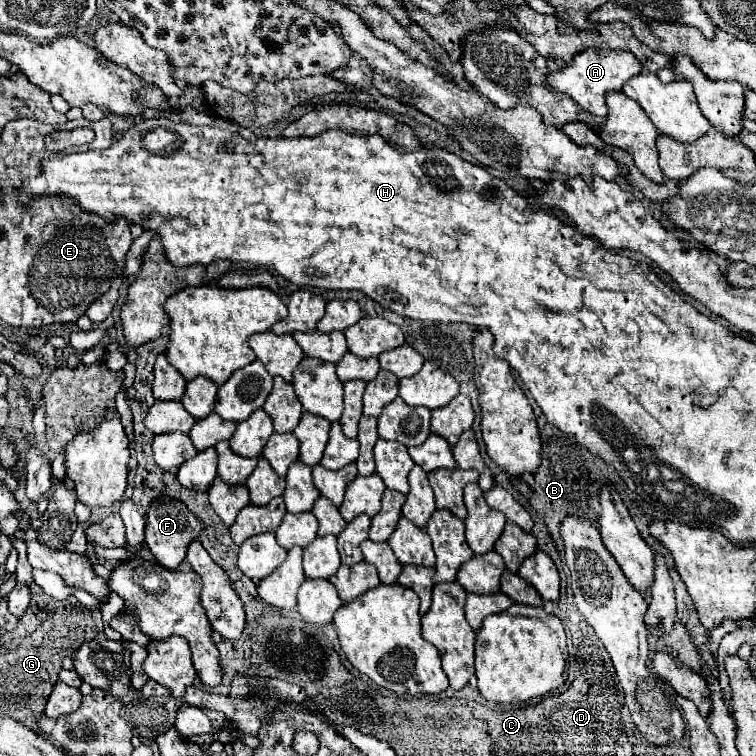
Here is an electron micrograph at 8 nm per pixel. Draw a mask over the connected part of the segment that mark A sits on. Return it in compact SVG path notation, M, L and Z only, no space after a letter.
M587 49L579 55L573 57L573 61L561 69L559 73L551 73L547 77L547 83L575 99L587 113L597 115L597 117L607 117L607 105L605 105L605 95L609 91L619 91L625 81L641 73L641 63L637 57L629 51L603 51L603 49Z

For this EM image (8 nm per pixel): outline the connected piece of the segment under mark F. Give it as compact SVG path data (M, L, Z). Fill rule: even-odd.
M159 495L147 509L147 523L145 523L145 543L149 547L149 551L155 555L157 563L163 565L165 569L177 569L179 563L185 559L187 547L193 539L199 537L203 523L187 509L185 503L167 497L167 495Z

